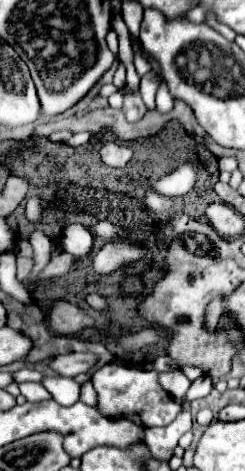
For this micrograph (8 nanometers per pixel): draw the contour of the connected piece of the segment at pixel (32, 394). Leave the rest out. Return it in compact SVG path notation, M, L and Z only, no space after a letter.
M24 382L20 384L20 392L28 402L40 402L40 400L48 400L50 394L46 392L46 388L42 384L36 382Z

